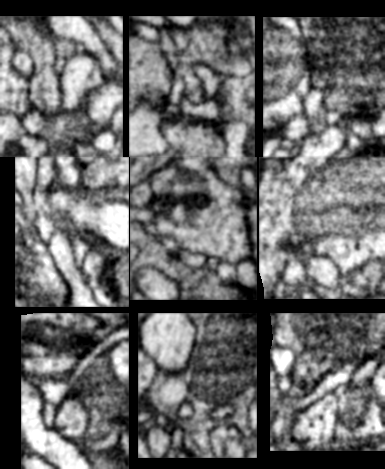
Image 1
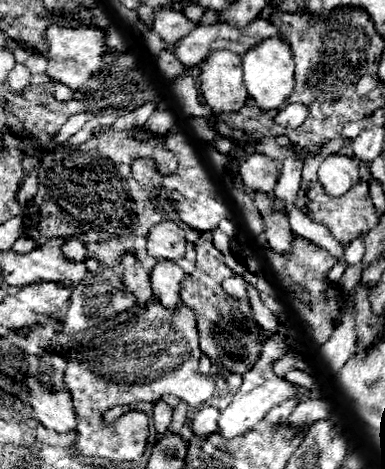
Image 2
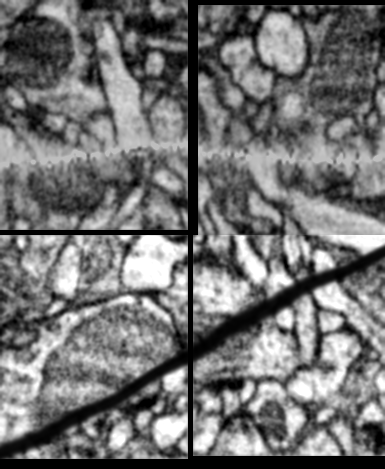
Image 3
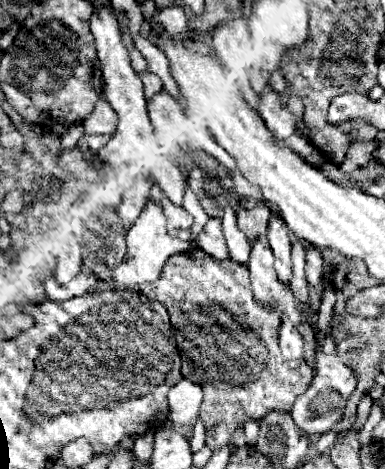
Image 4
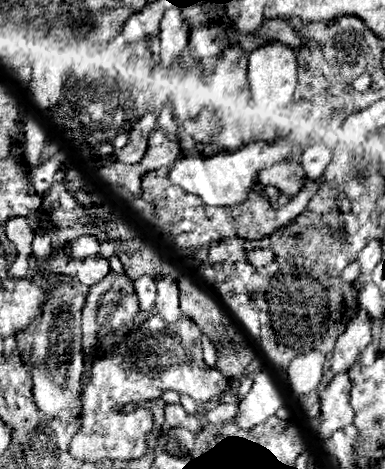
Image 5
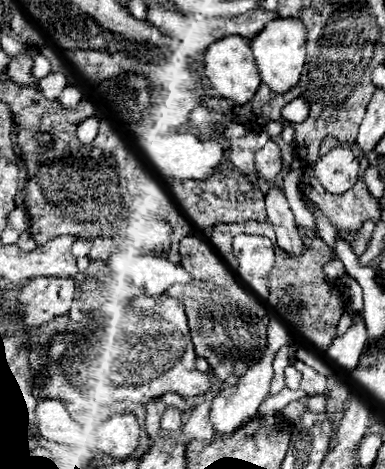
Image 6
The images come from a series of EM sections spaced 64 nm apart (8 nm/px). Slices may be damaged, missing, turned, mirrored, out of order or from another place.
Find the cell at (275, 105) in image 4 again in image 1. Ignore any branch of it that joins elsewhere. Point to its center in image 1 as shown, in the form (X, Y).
(159, 440)

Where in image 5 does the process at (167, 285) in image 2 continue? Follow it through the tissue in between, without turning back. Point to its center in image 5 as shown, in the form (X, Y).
(168, 302)

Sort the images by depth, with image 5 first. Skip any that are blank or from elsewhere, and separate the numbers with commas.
5, 2, 6, 1, 3, 4

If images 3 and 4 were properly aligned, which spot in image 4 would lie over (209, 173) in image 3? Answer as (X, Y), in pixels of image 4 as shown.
(194, 153)

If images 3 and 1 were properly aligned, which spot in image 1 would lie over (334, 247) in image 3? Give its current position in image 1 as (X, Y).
(76, 241)

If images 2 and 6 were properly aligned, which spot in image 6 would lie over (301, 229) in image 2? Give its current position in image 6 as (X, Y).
(307, 224)

